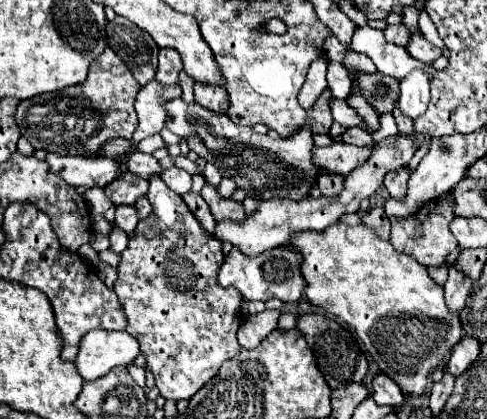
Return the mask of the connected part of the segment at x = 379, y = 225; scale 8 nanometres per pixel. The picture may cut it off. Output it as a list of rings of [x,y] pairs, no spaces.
[[[373,207],[373,209],[369,209],[369,211],[361,217],[361,221],[363,221],[367,227],[371,227],[383,241],[389,241],[389,217],[385,215],[383,207]]]

